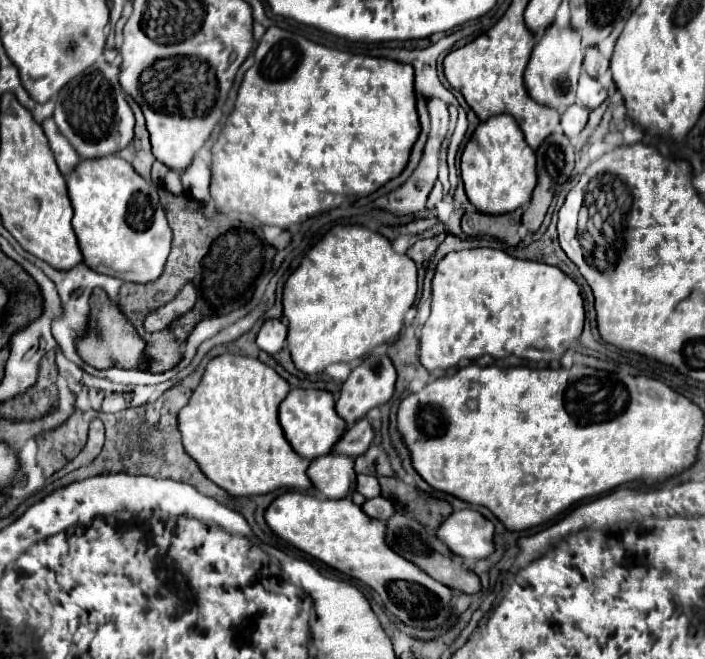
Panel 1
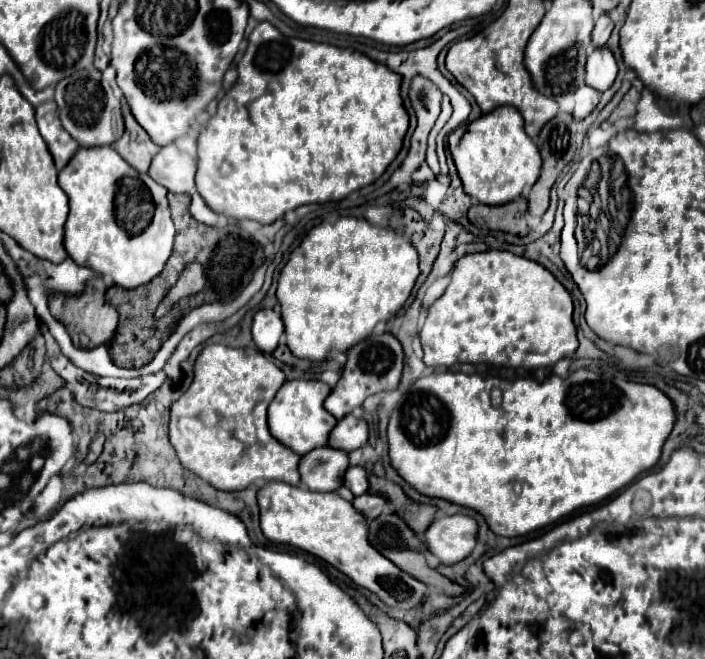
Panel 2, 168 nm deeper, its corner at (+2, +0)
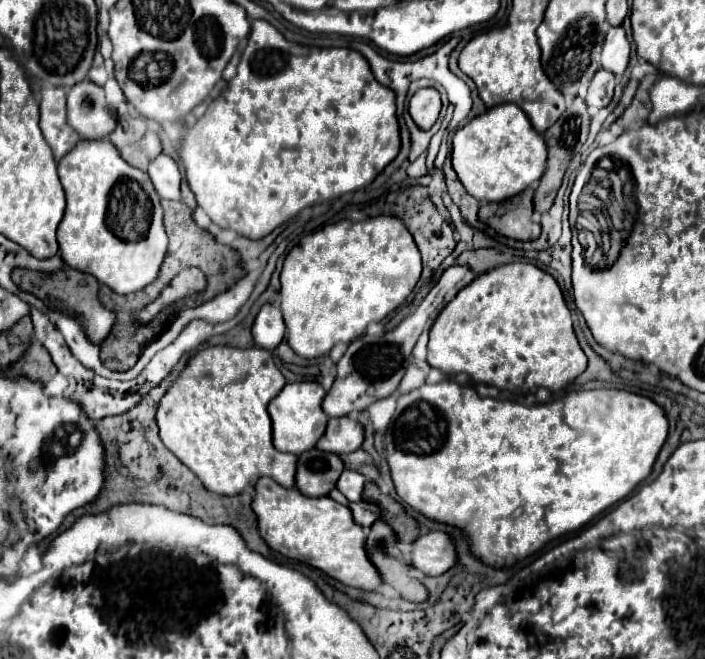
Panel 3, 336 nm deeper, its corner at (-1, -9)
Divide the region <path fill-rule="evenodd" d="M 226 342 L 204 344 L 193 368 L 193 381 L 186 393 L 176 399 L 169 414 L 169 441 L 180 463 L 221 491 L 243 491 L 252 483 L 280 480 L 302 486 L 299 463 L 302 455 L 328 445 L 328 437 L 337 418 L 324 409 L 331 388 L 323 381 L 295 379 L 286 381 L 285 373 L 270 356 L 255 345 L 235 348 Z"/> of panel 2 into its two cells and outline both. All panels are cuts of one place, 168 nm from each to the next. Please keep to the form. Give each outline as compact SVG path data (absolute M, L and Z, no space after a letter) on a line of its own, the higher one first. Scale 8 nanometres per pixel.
M213 341L204 344L193 368L193 381L186 393L176 399L169 414L169 441L172 443L180 463L190 472L200 476L213 488L221 491L243 491L252 483L280 480L294 487L302 486L299 473L301 456L278 442L267 421L267 409L284 381L285 373L270 356L257 350L255 345L235 348L226 342Z
M293 378L284 381L267 409L267 421L272 436L301 457L309 450L327 446L328 437L337 424L337 418L324 409L324 402L330 391L330 386L319 379Z

